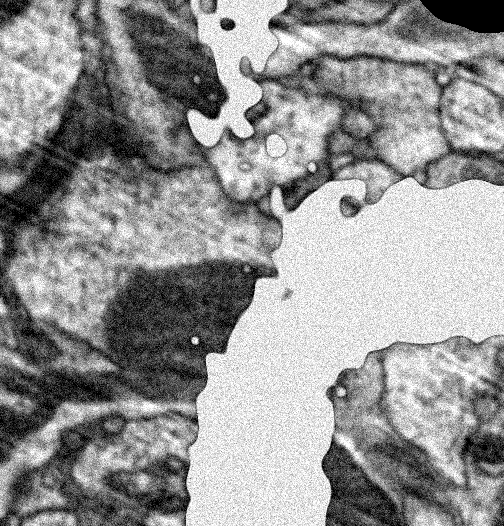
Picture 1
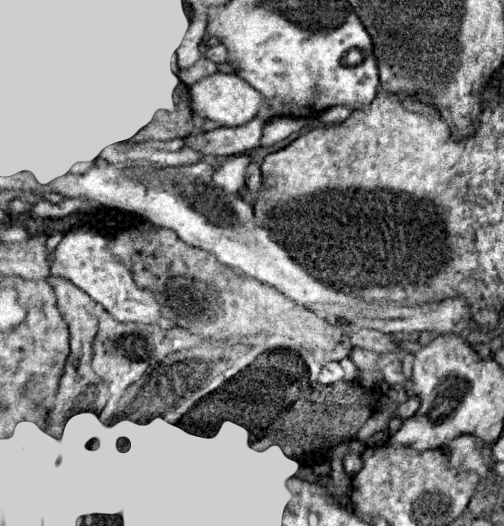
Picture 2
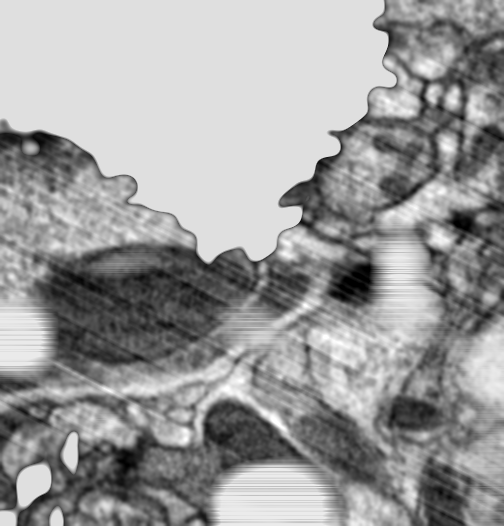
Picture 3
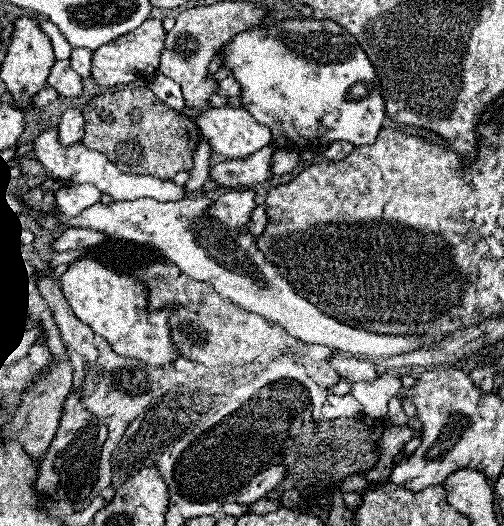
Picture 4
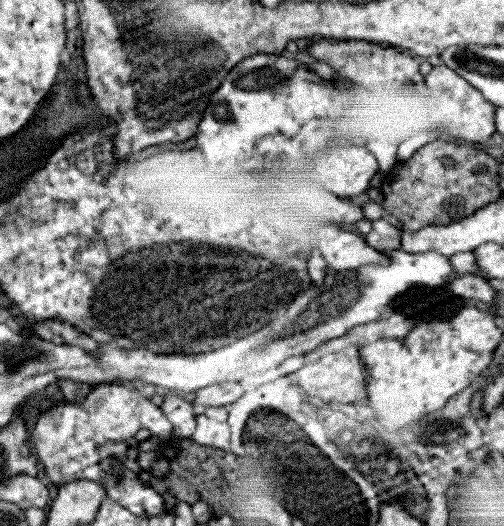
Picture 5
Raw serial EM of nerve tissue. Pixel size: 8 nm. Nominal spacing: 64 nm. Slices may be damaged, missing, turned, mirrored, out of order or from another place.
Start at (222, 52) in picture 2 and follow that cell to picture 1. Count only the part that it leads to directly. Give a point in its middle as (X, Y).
(338, 142)

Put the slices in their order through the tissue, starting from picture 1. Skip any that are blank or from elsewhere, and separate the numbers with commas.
1, 3, 5, 4, 2

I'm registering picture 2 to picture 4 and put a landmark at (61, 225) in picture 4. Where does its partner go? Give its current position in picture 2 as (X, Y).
(57, 193)

